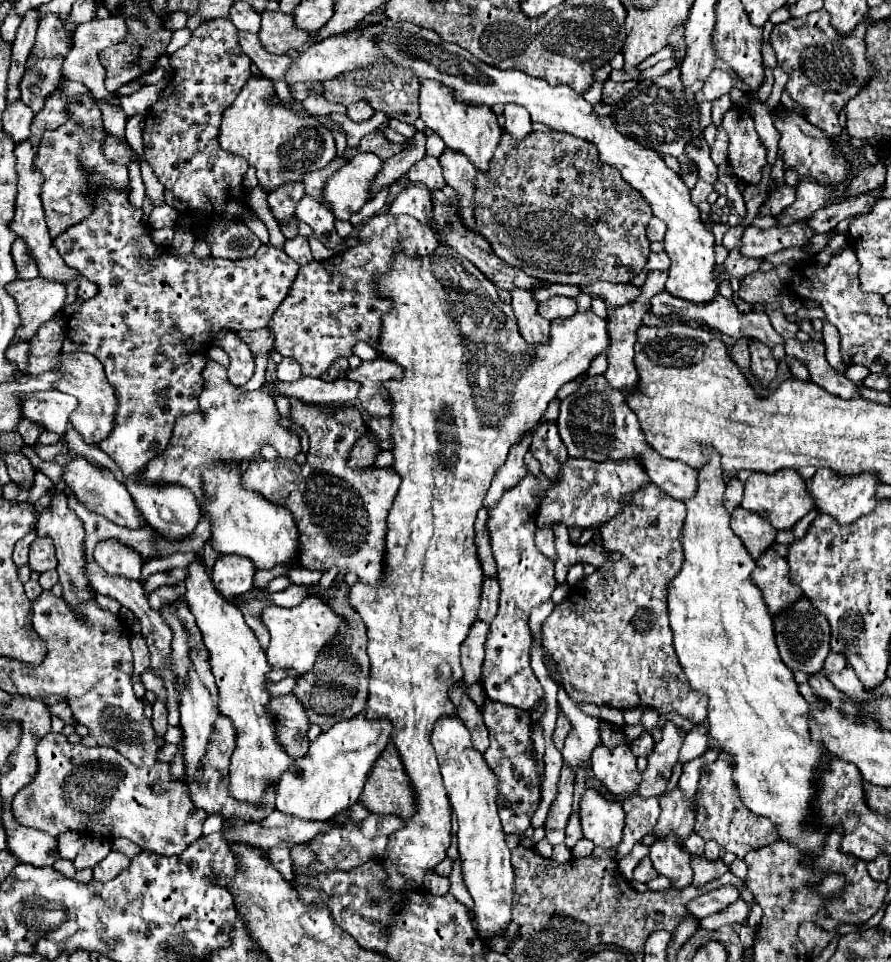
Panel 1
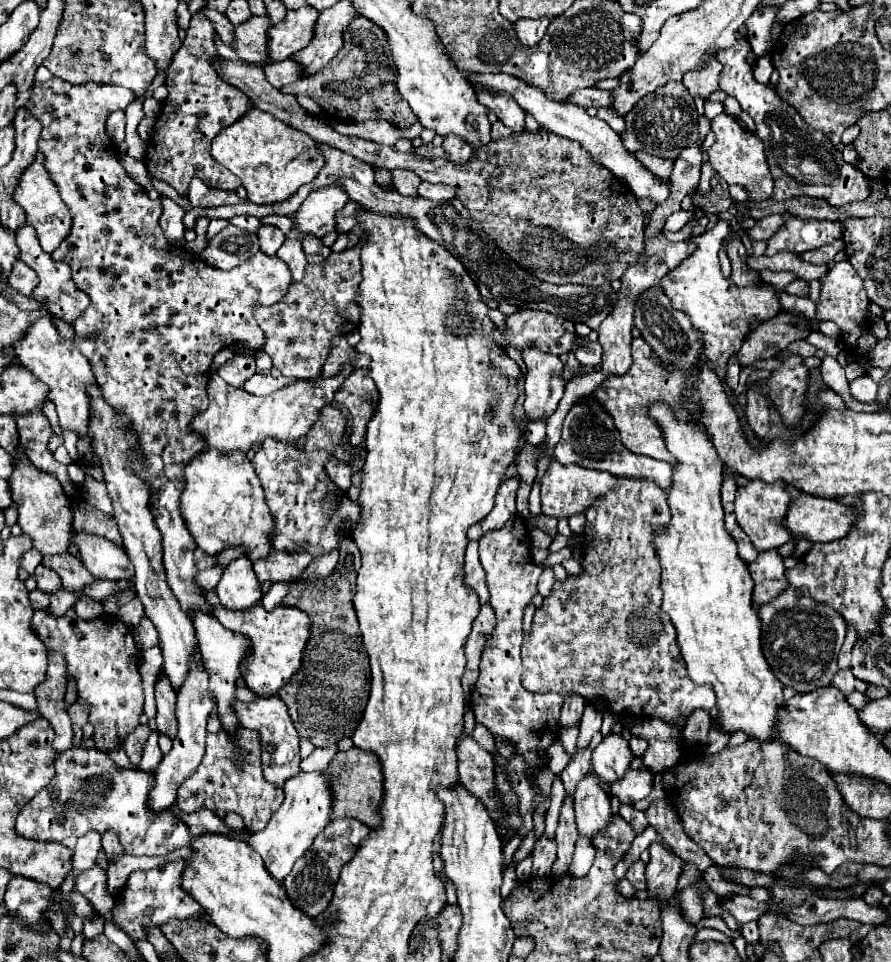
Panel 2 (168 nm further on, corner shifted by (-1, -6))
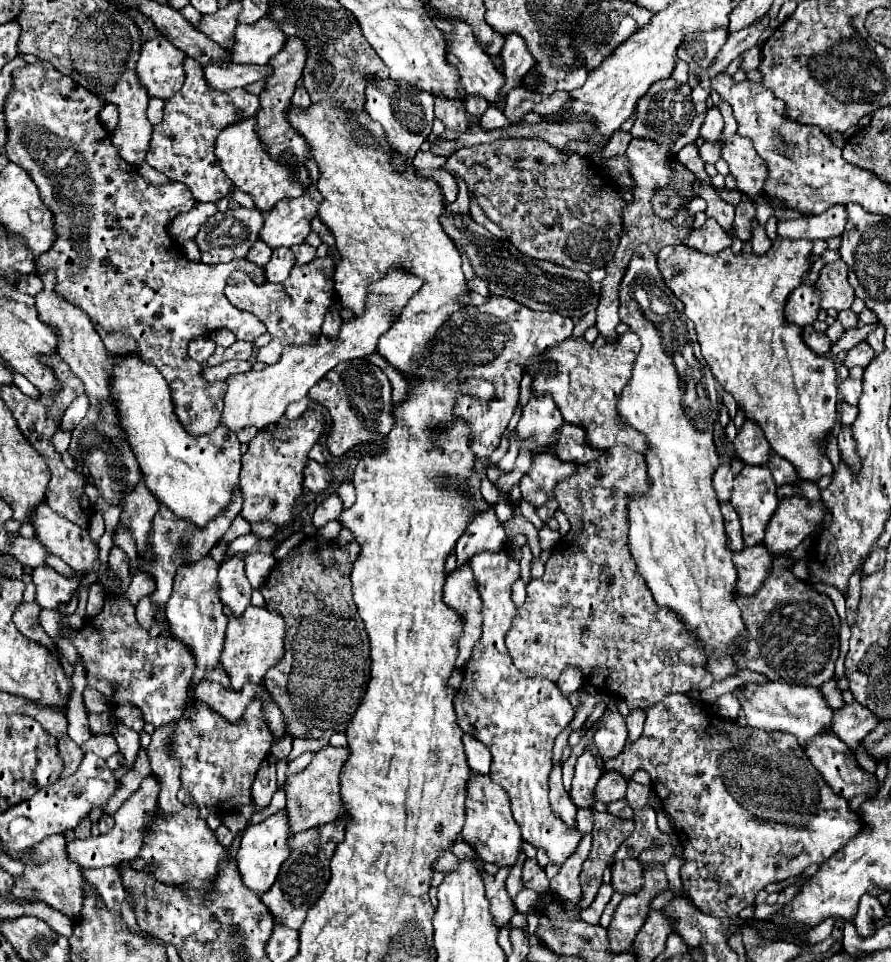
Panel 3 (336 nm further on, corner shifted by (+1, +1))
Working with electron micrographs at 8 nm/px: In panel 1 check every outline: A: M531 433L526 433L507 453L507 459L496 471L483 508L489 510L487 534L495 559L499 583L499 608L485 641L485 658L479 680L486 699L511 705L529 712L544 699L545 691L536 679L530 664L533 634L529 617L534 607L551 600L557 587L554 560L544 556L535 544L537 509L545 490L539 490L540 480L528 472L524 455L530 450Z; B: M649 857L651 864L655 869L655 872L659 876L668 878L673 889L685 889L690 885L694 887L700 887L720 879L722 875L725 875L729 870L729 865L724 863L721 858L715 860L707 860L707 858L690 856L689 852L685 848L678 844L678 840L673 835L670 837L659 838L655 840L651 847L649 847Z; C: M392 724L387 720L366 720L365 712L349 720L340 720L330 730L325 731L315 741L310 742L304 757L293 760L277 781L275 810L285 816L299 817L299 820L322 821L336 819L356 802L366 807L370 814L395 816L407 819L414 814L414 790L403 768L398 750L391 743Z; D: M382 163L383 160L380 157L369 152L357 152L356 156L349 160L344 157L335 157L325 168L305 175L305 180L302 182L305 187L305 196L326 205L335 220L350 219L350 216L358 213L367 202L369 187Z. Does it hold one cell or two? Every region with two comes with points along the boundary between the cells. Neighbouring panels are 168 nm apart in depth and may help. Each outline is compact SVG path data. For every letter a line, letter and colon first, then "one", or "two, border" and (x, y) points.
A: two, border (528, 473), (510, 488), (490, 510)
B: two, border (691, 856), (692, 870), (691, 884)
C: two, border (390, 742), (378, 754), (370, 767), (357, 801)
D: two, border (347, 161), (325, 181), (321, 188), (322, 201), (324, 203)

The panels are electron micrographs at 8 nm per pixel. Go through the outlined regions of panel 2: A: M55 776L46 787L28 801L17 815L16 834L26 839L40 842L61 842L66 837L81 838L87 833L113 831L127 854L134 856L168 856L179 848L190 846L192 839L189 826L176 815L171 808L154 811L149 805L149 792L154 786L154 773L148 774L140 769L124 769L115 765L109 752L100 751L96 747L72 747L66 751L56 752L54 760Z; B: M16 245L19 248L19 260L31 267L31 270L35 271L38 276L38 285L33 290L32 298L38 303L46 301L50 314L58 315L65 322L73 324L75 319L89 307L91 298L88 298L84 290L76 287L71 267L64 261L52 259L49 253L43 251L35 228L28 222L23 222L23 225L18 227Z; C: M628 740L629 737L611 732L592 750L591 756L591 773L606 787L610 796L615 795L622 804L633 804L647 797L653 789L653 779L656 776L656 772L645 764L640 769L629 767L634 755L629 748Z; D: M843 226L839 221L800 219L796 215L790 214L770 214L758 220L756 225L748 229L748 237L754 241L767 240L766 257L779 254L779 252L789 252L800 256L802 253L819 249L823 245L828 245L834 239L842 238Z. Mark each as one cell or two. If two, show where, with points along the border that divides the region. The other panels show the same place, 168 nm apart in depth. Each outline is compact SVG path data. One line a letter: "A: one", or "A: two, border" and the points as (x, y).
A: one
B: one
C: two, border (630, 768), (619, 779), (607, 789)
D: two, border (785, 215), (783, 217), (783, 224), (768, 240)

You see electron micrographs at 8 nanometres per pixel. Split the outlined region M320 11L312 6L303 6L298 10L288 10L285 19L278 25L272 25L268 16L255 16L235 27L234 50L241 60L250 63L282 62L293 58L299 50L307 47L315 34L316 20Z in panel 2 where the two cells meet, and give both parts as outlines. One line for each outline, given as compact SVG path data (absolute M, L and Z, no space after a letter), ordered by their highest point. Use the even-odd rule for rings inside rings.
M303 6L298 10L288 10L281 23L272 25L268 31L269 61L282 62L293 58L299 50L307 47L315 34L319 14L315 7Z
M255 16L235 27L234 50L241 60L250 63L269 62L268 31L272 23L268 16Z

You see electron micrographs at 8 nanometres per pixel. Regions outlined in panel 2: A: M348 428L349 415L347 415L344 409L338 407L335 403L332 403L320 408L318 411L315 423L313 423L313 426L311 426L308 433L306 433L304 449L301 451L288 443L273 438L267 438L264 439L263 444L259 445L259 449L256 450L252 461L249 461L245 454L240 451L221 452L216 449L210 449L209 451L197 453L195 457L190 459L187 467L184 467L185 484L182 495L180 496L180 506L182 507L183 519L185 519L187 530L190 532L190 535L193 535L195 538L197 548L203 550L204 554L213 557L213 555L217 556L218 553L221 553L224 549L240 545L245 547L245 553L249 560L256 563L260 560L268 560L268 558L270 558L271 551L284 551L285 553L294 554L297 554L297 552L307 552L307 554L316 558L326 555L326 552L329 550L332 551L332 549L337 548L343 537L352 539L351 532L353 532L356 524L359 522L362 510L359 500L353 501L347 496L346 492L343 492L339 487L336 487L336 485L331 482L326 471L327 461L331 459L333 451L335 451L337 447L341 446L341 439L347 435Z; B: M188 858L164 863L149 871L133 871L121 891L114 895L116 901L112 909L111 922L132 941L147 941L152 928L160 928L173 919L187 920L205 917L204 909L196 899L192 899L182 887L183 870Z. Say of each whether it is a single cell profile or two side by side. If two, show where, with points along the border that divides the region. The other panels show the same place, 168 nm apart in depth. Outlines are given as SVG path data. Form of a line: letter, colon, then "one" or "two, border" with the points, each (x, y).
A: two, border (252, 461), (266, 504), (275, 520), (271, 540), (271, 547), (274, 550)
B: one

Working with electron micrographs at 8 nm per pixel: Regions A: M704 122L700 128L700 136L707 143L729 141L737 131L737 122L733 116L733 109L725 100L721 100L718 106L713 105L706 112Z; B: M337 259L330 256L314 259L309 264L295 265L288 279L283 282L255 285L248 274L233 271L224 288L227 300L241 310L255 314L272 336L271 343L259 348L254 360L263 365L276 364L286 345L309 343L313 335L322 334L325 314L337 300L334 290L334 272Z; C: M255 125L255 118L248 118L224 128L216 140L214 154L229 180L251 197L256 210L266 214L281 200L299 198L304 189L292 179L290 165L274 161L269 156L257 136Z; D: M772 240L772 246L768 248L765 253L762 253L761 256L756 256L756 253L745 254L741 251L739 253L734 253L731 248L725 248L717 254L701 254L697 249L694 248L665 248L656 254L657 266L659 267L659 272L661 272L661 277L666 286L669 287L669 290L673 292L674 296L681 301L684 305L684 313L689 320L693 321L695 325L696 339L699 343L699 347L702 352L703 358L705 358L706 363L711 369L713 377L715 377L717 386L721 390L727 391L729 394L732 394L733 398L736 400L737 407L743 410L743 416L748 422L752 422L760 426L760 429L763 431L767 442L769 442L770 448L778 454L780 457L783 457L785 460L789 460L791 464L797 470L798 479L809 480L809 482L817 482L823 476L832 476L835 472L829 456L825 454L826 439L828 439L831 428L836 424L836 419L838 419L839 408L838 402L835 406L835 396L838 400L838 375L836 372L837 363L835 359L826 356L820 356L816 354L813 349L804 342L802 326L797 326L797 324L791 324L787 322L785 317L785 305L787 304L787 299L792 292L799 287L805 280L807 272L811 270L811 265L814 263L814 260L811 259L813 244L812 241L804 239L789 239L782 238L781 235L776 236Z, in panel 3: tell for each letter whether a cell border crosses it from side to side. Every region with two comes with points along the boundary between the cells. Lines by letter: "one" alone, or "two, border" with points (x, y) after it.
A: two, border (717, 106), (723, 120), (721, 139)
B: one
C: one
D: one

